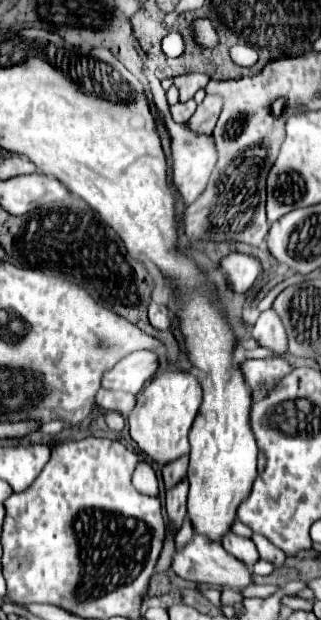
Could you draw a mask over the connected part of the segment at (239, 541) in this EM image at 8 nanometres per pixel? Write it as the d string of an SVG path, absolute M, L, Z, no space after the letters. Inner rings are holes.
M227 533L227 535L221 539L221 545L225 547L227 553L231 553L233 557L237 557L237 559L243 561L245 565L255 565L255 563L259 561L257 547L255 547L255 543L253 543L251 539L245 539L245 537Z

